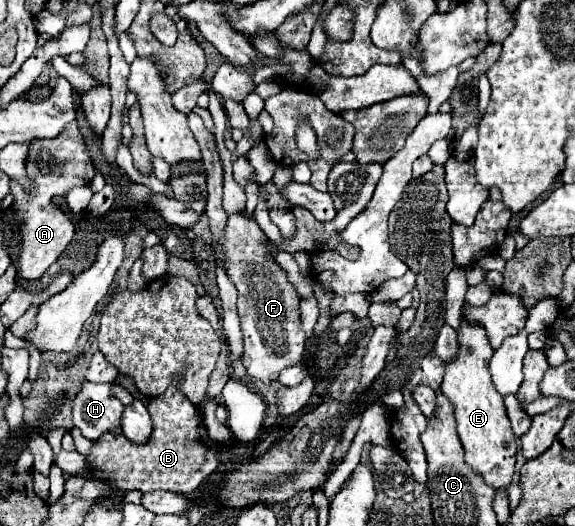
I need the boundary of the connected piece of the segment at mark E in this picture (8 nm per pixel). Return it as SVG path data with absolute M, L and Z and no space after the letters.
M461 318L461 326L457 330L459 350L457 356L445 364L445 376L441 382L441 392L455 408L457 432L459 440L465 448L465 460L471 468L475 468L489 486L505 488L513 480L515 472L515 436L511 432L511 422L505 414L503 396L497 392L491 372L489 360L493 356L493 348L487 340L487 332L481 324L471 324Z

